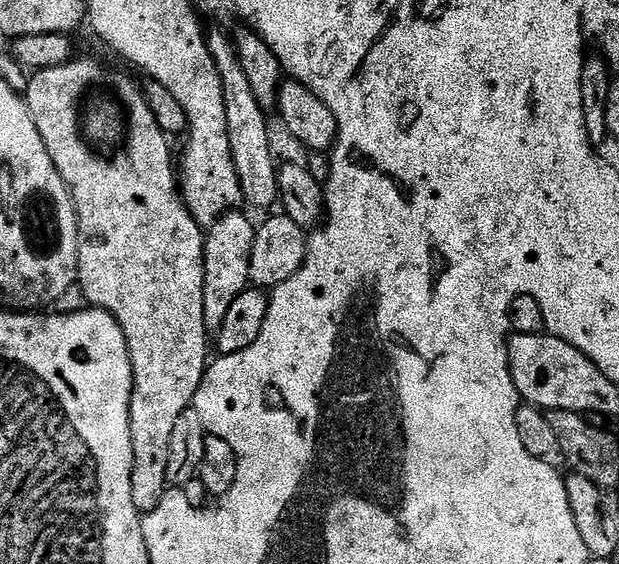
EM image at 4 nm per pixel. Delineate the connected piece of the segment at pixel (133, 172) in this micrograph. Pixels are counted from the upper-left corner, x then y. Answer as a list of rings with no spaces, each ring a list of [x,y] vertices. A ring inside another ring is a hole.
[[[71,60],[58,67],[35,71],[31,75],[33,78],[28,82],[28,94],[26,93],[28,111],[38,128],[38,132],[42,136],[42,140],[46,144],[46,148],[50,152],[50,156],[54,160],[54,164],[58,168],[58,172],[62,176],[62,180],[67,184],[68,191],[72,194],[72,204],[76,207],[76,223],[80,233],[80,247],[78,248],[78,260],[76,261],[78,290],[81,290],[92,301],[89,303],[93,307],[108,310],[115,316],[117,324],[122,328],[122,332],[128,341],[128,355],[132,361],[132,403],[130,404],[132,452],[133,454],[140,454],[140,458],[156,458],[158,462],[166,464],[164,442],[168,442],[168,434],[172,432],[174,424],[177,423],[178,416],[182,415],[184,409],[192,406],[192,397],[198,392],[198,388],[204,379],[204,372],[210,365],[210,357],[208,358],[210,331],[204,322],[203,314],[205,231],[200,223],[194,220],[194,216],[184,207],[184,202],[180,199],[178,170],[174,165],[174,150],[171,145],[164,150],[164,162],[160,162],[160,166],[148,166],[148,162],[144,162],[144,166],[138,166],[138,148],[142,146],[142,140],[138,138],[138,134],[134,134],[134,138],[132,138],[128,156],[124,156],[126,152],[114,154],[116,150],[110,148],[110,136],[108,138],[100,138],[100,136],[96,138],[96,134],[94,134],[94,138],[92,138],[92,148],[94,146],[104,146],[102,150],[108,150],[108,156],[105,158],[88,156],[84,146],[78,144],[78,140],[74,138],[74,120],[76,120],[76,100],[78,100],[84,84],[86,84],[86,76],[84,76],[86,70],[84,68],[86,68],[86,64],[77,64],[75,60]]]

